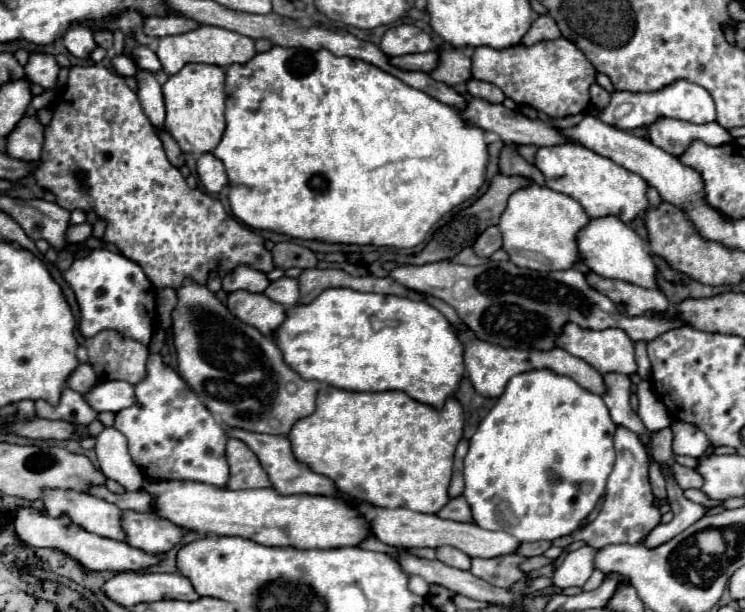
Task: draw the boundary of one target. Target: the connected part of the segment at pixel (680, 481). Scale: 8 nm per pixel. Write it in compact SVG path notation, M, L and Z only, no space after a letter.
M679 463L673 465L673 477L675 477L675 481L677 481L677 485L679 485L681 489L689 489L689 487L699 489L699 487L703 485L703 479L701 479L701 475L699 475L695 469L683 467L683 465L679 465Z

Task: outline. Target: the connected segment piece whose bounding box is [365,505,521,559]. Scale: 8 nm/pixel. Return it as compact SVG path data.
M365 505L365 517L371 523L371 531L373 535L387 543L387 545L395 545L395 547L441 547L441 545L451 545L461 549L463 553L467 553L469 557L499 557L499 555L509 555L515 553L519 549L519 541L511 539L511 535L507 535L507 531L487 531L481 529L475 523L459 523L459 521L451 521L451 519L439 519L437 515L425 515L425 513L415 513L403 507L397 509L383 509L383 507L375 507L375 505Z

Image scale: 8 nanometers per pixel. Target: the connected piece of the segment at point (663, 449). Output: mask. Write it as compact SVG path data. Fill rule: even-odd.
M665 427L657 433L653 433L653 439L651 439L651 449L653 449L653 457L657 459L657 463L667 463L669 467L675 463L673 461L673 449L671 449L671 429Z

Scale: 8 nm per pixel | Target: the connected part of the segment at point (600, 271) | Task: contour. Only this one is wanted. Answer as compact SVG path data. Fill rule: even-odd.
M615 215L589 219L587 227L583 227L583 231L579 231L577 235L577 251L579 251L579 259L597 275L603 275L607 279L621 279L627 283L635 283L645 289L657 289L655 265L645 241L631 229L631 225L623 223Z

